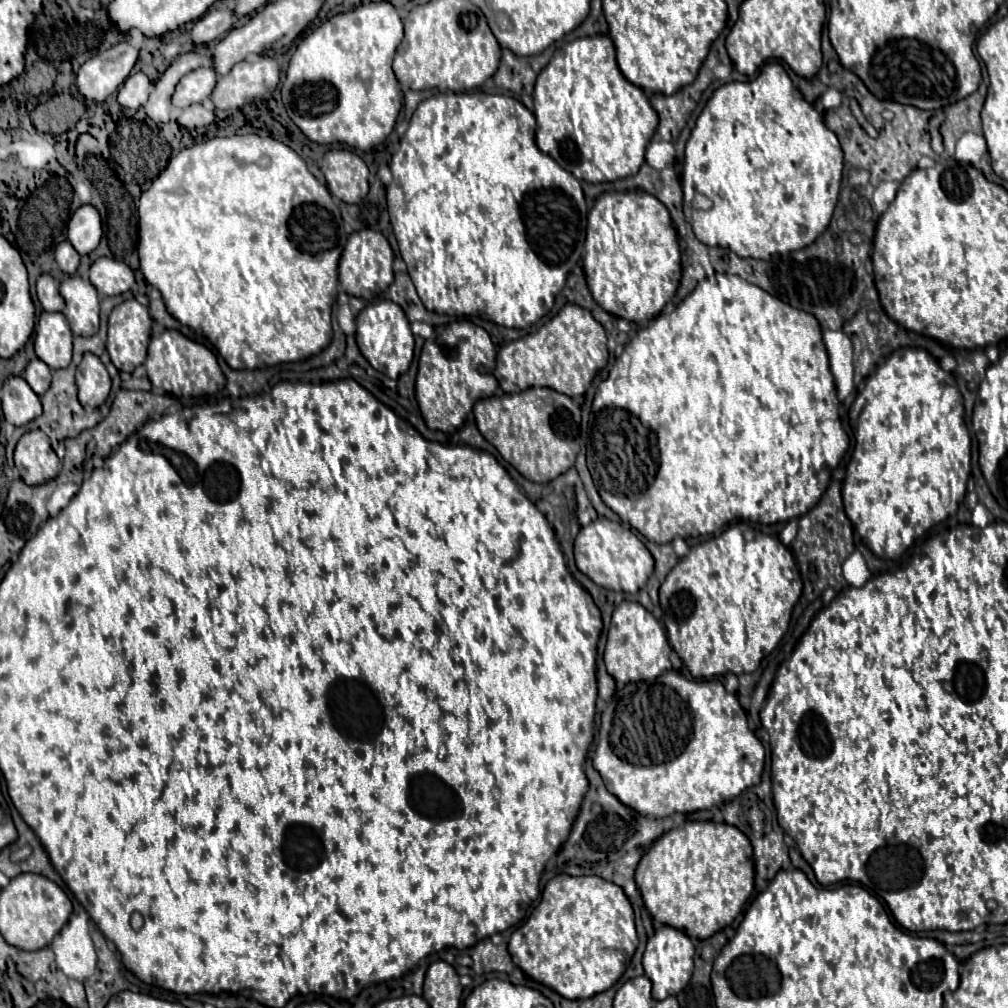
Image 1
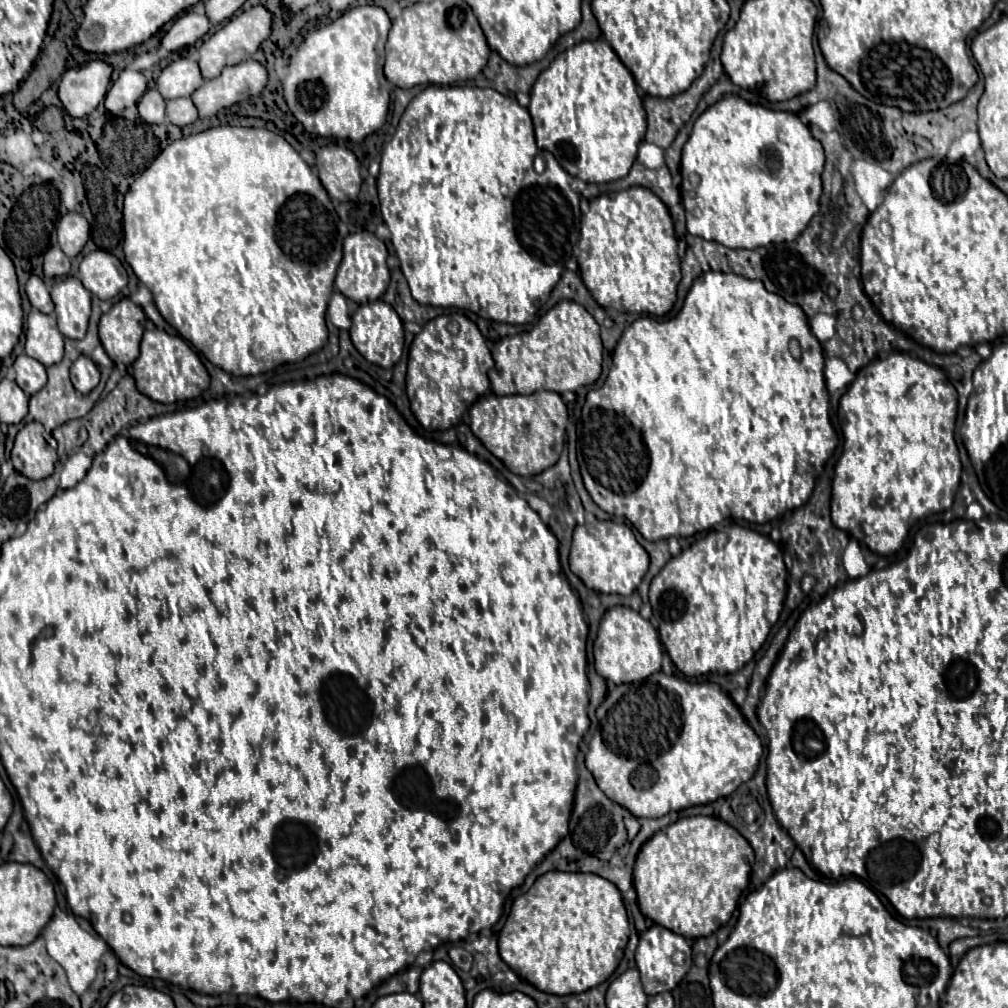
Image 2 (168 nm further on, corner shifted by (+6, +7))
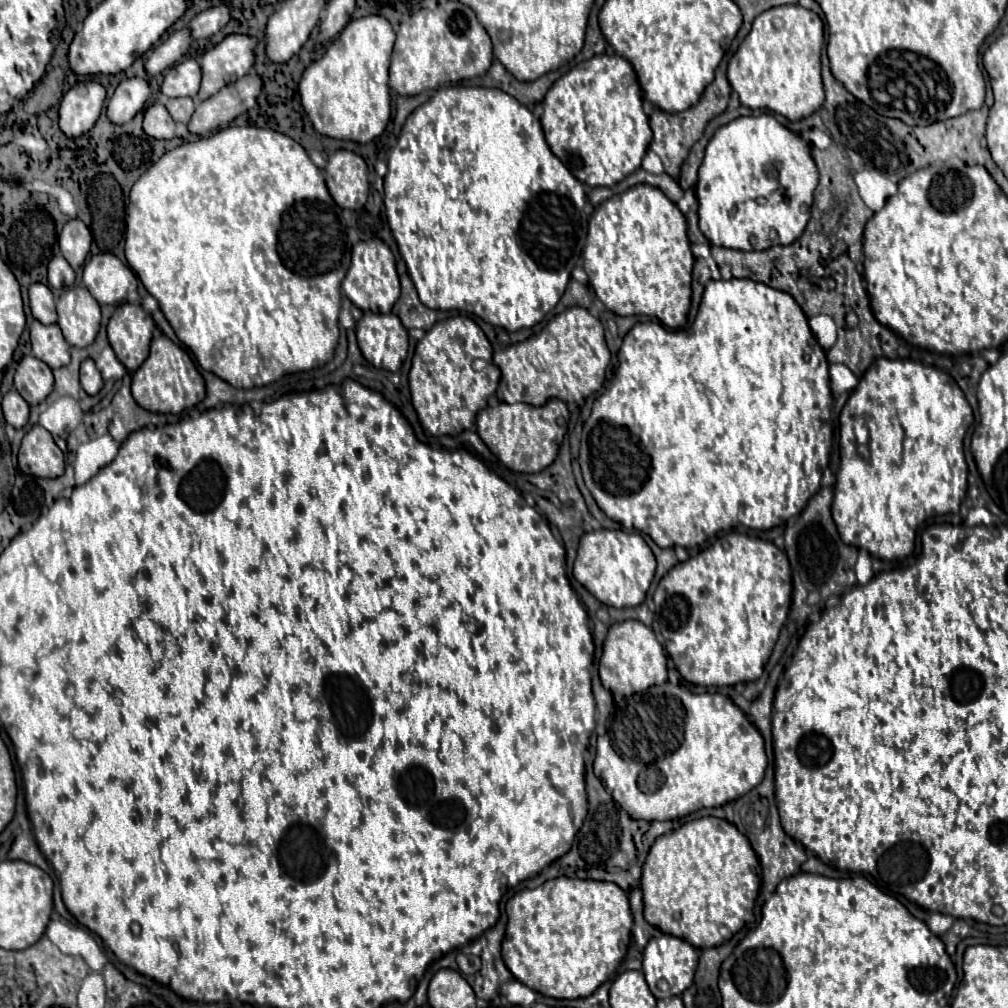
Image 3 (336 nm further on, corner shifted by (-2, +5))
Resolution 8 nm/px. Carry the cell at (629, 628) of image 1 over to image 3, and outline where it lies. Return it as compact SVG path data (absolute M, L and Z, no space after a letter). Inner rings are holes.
M626 620L610 626L604 654L600 658L600 682L606 690L618 692L622 696L632 696L634 692L644 692L654 684L666 682L666 654L664 646L656 640L654 632L638 620Z

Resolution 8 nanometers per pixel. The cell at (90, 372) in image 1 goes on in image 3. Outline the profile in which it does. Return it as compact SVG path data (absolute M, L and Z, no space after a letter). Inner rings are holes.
M88 358L88 360L84 360L84 362L82 362L82 366L80 366L80 384L82 384L84 392L86 392L86 394L90 394L90 396L98 394L98 392L100 392L100 388L102 388L102 384L104 384L102 374L98 372L98 368L96 368L94 360L90 360L90 358Z

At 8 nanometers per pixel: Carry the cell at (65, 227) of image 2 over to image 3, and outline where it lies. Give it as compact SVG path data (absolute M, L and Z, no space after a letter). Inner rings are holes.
M68 220L58 236L58 246L62 256L68 260L68 264L78 270L82 268L88 252L90 252L92 236L88 226L82 220Z

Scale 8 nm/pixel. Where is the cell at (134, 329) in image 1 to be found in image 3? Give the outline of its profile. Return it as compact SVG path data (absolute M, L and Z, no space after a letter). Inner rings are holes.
M120 304L108 322L108 340L118 360L134 372L148 356L154 320L142 306Z

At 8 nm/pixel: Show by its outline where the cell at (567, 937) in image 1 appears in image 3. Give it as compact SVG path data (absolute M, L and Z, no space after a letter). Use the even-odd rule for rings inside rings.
M556 878L534 890L520 890L506 902L506 934L502 942L502 958L518 982L550 998L584 998L600 984L610 980L626 956L632 930L632 914L628 896L612 882Z

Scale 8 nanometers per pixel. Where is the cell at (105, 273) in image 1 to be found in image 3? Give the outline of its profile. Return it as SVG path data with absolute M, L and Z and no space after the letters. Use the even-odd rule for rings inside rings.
M110 252L92 256L84 266L82 280L98 304L122 302L138 286L136 274Z

